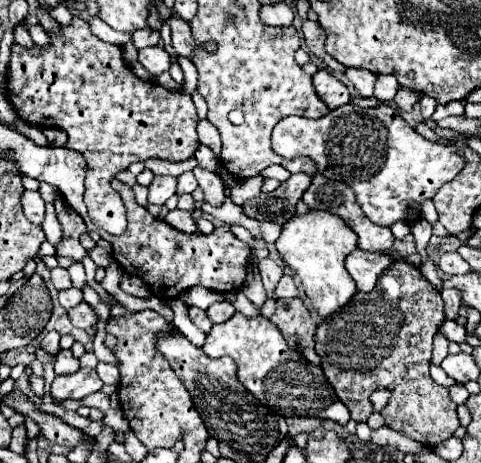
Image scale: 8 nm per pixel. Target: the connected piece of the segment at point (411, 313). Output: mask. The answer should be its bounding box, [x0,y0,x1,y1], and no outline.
[316,259,460,447]

